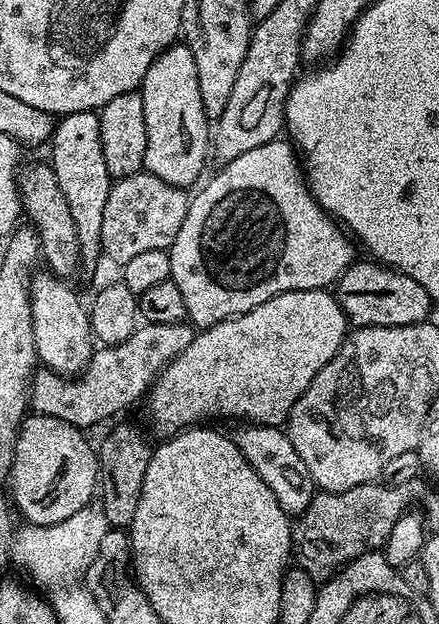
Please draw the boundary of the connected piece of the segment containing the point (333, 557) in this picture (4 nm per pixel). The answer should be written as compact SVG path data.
M374 482L371 484L360 484L351 490L342 492L322 492L318 491L313 497L311 506L303 510L303 514L296 517L293 524L293 546L296 555L301 555L300 563L307 574L318 582L324 582L333 577L334 572L341 571L345 565L351 563L355 558L359 558L365 552L384 549L391 534L391 528L400 516L410 511L412 500L417 500L421 496L420 483L404 484L403 486L389 486L384 482Z

